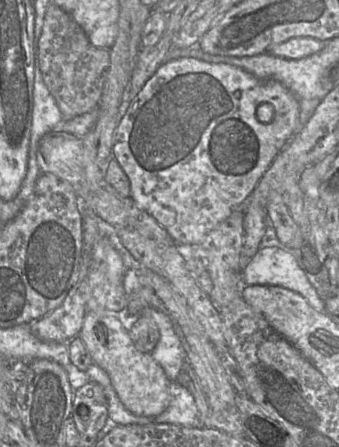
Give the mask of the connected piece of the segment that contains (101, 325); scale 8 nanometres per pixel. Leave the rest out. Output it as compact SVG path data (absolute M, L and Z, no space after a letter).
M86 312L79 338L90 353L93 364L109 375L112 386L127 410L138 416L157 416L166 410L170 403L170 380L151 353L136 349L129 331L117 317Z

